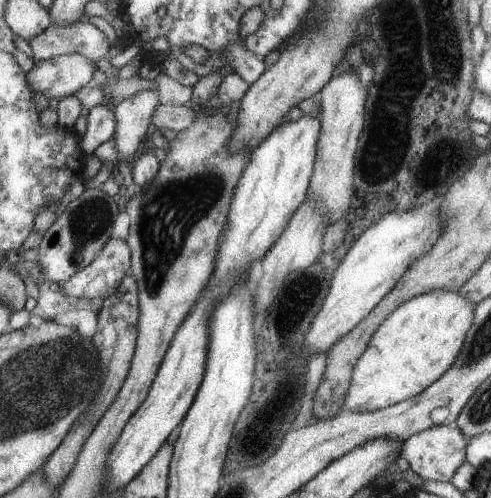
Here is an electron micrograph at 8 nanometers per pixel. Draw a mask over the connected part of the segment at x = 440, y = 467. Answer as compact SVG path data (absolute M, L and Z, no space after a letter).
M436 425L413 434L403 442L401 456L409 467L418 474L421 481L440 480L448 482L465 461L467 439L462 431L449 425Z

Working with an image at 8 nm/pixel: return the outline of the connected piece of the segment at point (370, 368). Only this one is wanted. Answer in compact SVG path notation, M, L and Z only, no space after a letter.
M436 289L408 299L381 322L353 368L343 408L367 413L415 397L436 382L464 346L475 304L459 290Z

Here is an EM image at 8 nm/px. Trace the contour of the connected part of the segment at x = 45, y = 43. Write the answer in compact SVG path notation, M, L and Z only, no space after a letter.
M78 21L67 27L51 23L44 32L28 42L35 61L63 54L77 54L95 63L113 54L105 34L88 22Z

